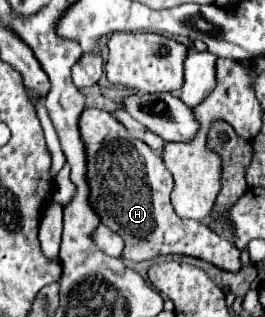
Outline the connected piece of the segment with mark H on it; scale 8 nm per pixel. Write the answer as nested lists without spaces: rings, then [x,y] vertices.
[[[85,109],[81,113],[81,141],[85,143],[85,159],[87,159],[87,183],[89,183],[89,203],[99,213],[103,225],[111,231],[117,231],[125,241],[125,249],[121,253],[123,261],[147,261],[159,255],[191,255],[213,263],[221,271],[237,273],[241,271],[239,249],[233,247],[227,239],[209,231],[201,221],[189,221],[175,215],[169,193],[173,189],[173,177],[165,169],[163,159],[151,151],[143,141],[135,139],[111,113],[101,109]]]

